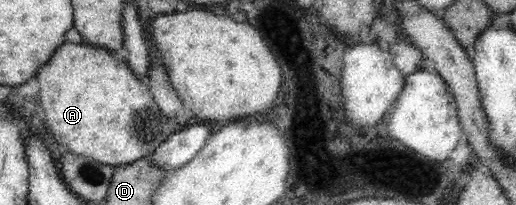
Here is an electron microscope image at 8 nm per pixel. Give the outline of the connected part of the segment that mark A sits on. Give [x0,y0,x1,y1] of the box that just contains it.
[38,44,179,166]

